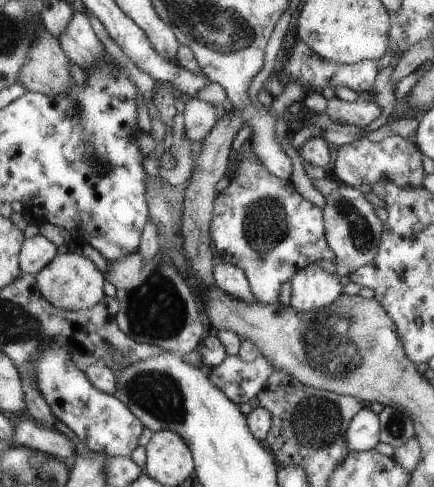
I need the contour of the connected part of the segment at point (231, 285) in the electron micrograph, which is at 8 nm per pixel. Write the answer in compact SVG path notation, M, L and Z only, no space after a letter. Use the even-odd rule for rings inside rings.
M219 260L217 262L221 263L211 267L214 285L217 285L217 288L221 289L223 293L227 293L235 299L241 299L241 301L247 301L247 303L256 301L255 297L251 295L250 285L247 283L243 271L235 265L225 263L225 261Z

